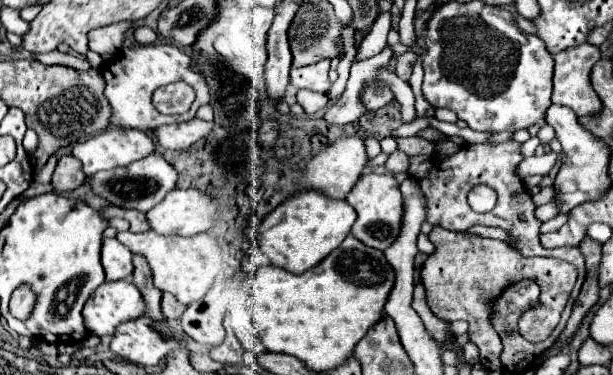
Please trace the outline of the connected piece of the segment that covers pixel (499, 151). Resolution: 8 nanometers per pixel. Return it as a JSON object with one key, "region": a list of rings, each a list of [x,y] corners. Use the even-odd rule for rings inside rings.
{"region":[[[512,140],[502,142],[500,148],[496,148],[496,146],[488,144],[488,142],[486,144],[468,144],[468,146],[460,148],[456,154],[452,154],[448,158],[434,158],[434,164],[428,170],[428,176],[418,180],[420,190],[422,190],[424,198],[426,198],[426,220],[432,226],[442,226],[442,228],[456,230],[456,232],[464,232],[474,224],[498,226],[498,228],[506,230],[508,234],[512,234],[514,238],[520,240],[516,244],[516,248],[524,257],[556,256],[556,258],[562,258],[562,260],[574,264],[576,270],[578,270],[578,280],[576,280],[576,286],[574,286],[574,290],[570,294],[570,300],[568,300],[568,306],[566,306],[566,308],[572,308],[572,304],[574,304],[574,300],[576,300],[576,296],[580,292],[580,286],[584,282],[584,276],[586,276],[584,258],[582,258],[580,250],[572,248],[572,246],[546,250],[540,244],[539,230],[542,223],[536,220],[536,216],[534,216],[536,206],[534,206],[530,194],[526,192],[524,182],[516,174],[516,164],[520,160],[522,160],[520,144],[512,142]],[[478,184],[486,184],[486,186],[494,188],[496,194],[498,194],[498,204],[488,214],[474,212],[466,202],[468,190],[472,190]]]}

